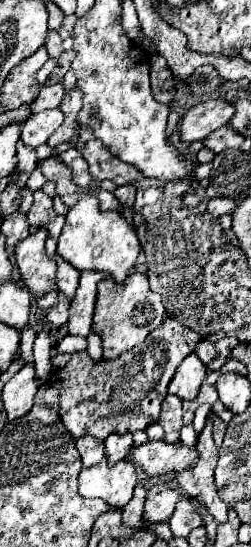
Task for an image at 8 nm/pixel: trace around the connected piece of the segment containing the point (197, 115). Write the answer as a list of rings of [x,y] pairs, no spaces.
[[[215,99],[215,101],[199,103],[187,109],[187,113],[183,115],[179,125],[179,137],[185,143],[201,141],[215,129],[227,125],[231,117],[233,117],[233,105],[227,101]]]

